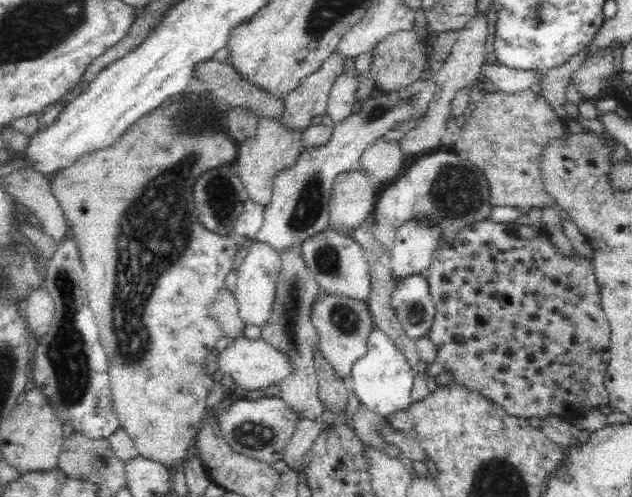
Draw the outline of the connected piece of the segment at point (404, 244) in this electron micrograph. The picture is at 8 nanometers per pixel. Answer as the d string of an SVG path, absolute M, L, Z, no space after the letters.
M411 220L398 227L390 257L393 277L400 280L429 269L440 239L442 231L434 222Z

